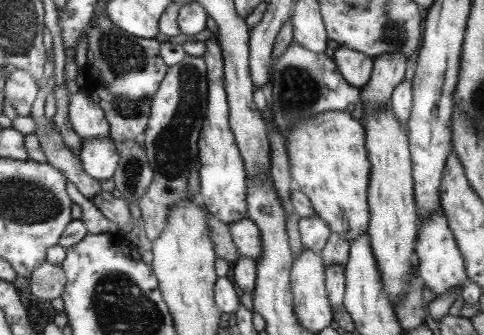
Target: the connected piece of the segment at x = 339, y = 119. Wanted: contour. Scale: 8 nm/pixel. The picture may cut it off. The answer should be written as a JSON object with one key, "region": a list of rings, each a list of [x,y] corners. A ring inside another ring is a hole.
{"region":[[[334,110],[296,122],[290,126],[290,132],[285,135],[290,173],[299,186],[298,190],[311,201],[316,215],[326,221],[330,231],[342,236],[350,244],[369,230],[368,191],[372,163],[369,161],[368,139],[365,134],[364,123],[346,112]]]}

